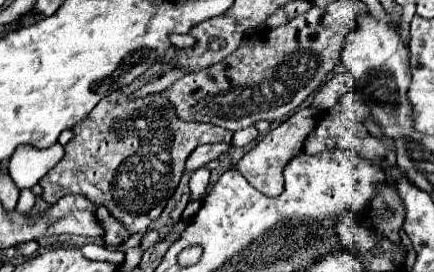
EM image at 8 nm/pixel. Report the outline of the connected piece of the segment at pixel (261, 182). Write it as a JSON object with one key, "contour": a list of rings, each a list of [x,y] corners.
{"contour":[[[305,107],[305,109],[299,109],[293,117],[289,117],[285,123],[281,123],[277,129],[269,131],[259,143],[255,149],[251,149],[237,165],[235,169],[255,187],[259,189],[261,193],[265,195],[279,195],[283,191],[283,167],[293,159],[297,157],[301,151],[303,151],[303,143],[307,139],[307,135],[311,133],[311,129],[315,127],[315,121],[317,121],[317,111],[311,109],[311,107]]]}

